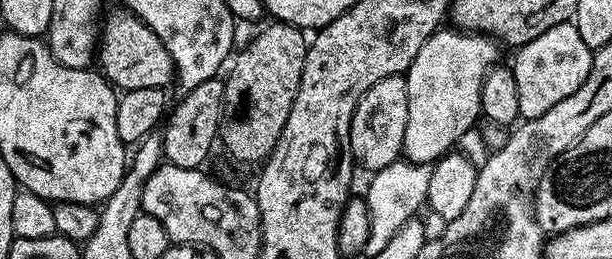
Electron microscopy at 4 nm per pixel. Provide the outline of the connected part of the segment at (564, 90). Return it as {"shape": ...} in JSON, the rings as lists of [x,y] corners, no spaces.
{"shape":[[[575,21],[554,24],[554,28],[546,28],[542,36],[534,36],[530,44],[519,47],[515,51],[516,62],[511,63],[514,80],[518,84],[518,108],[520,118],[542,116],[542,112],[554,108],[566,96],[578,92],[582,88],[582,80],[590,76],[590,64],[594,51],[583,43]]]}

